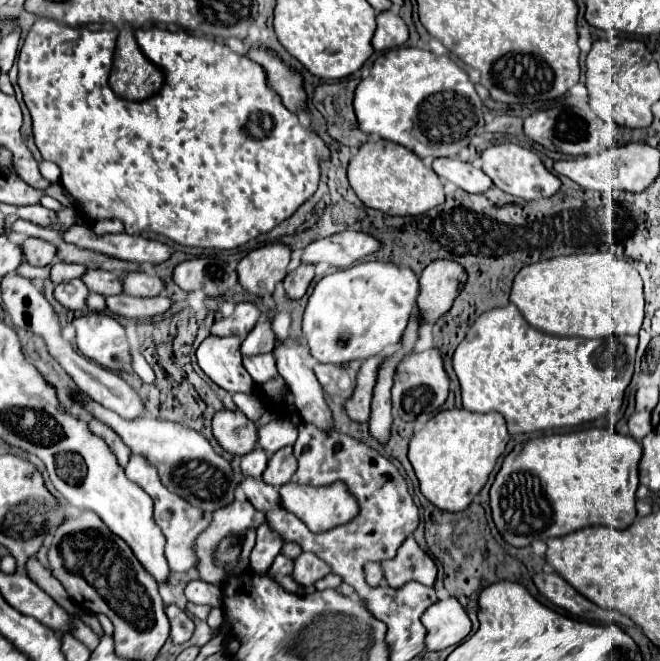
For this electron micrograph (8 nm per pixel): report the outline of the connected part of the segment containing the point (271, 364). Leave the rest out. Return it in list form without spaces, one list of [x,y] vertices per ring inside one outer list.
[[[263,353],[263,355],[253,355],[253,357],[243,357],[243,365],[247,369],[247,373],[253,377],[253,381],[265,383],[267,379],[275,379],[277,367],[275,367],[275,357],[273,353]]]

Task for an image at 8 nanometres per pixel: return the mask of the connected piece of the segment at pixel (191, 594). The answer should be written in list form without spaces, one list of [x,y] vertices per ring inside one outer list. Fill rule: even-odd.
[[[193,581],[187,587],[187,599],[191,603],[219,607],[221,605],[221,589],[211,585],[211,583],[207,583],[207,581]]]

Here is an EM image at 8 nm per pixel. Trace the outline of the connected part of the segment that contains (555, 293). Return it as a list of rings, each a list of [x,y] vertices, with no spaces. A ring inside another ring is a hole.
[[[609,251],[563,255],[523,267],[515,275],[511,303],[537,329],[559,337],[637,335],[643,323],[643,283],[639,273]]]

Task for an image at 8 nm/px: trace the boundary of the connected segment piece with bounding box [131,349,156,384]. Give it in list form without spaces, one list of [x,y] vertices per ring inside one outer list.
[[[132,349],[131,359],[133,370],[147,383],[152,384],[155,381],[156,376],[144,357],[140,353],[136,352],[135,349]]]

